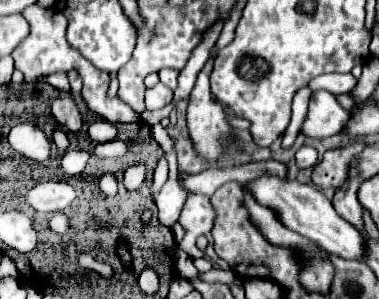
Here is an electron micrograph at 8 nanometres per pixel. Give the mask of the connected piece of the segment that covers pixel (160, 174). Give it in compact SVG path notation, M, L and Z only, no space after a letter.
M166 154L158 160L156 164L156 170L154 170L154 186L152 186L152 194L156 196L158 190L164 186L164 182L168 180L168 160L166 160Z

